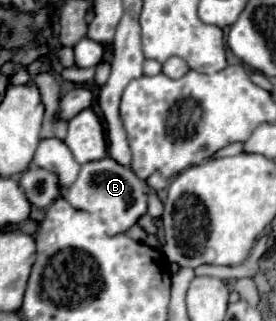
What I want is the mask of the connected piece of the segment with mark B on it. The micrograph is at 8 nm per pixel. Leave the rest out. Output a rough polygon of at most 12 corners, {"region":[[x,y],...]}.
{"region":[[111,157],[81,165],[63,197],[107,233],[147,213],[151,187]]}

